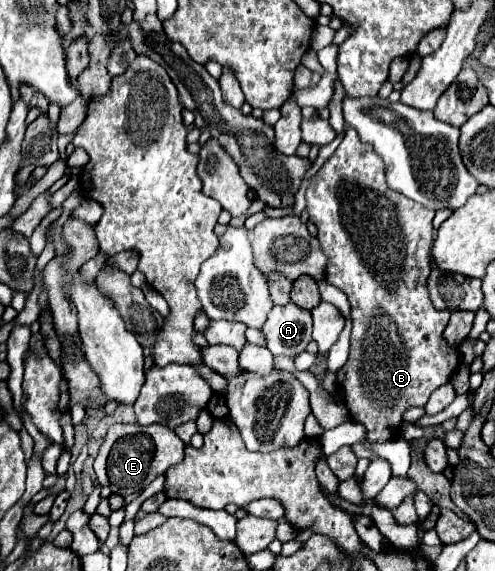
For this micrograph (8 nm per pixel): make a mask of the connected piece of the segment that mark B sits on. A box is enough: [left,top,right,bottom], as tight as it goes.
[307,128,459,444]

